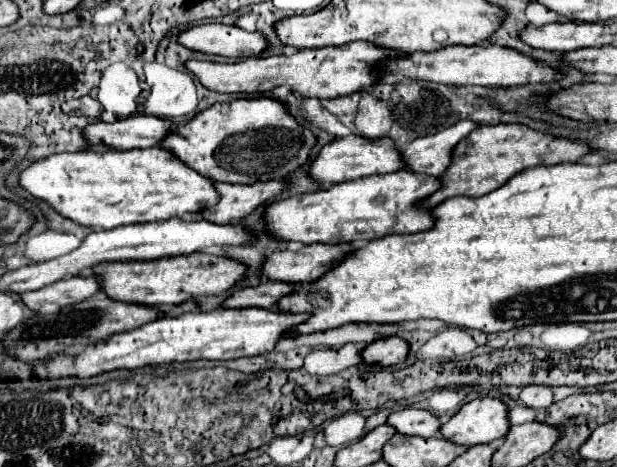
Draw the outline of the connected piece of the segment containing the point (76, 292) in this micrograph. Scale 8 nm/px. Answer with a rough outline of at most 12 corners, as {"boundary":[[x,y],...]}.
{"boundary":[[79,274],[21,298],[33,312],[45,302],[69,306],[101,290],[97,276]]}

